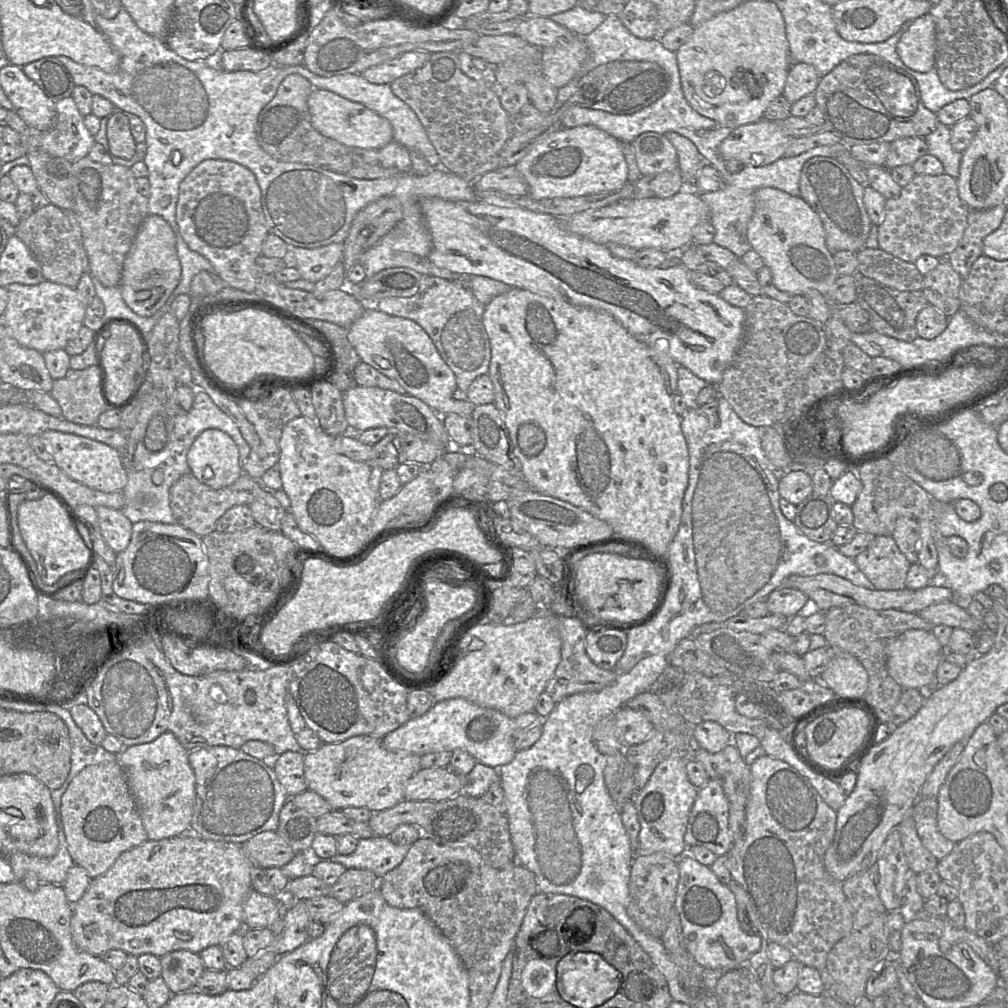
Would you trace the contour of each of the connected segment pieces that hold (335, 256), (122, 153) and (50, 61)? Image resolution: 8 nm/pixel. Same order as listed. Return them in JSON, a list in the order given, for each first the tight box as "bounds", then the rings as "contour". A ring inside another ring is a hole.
[{"bounds":[283,243,343,283],"contour":[[[332,243],[315,249],[290,248],[283,259],[287,268],[295,267],[301,279],[316,283],[325,278],[343,260],[343,243]]]},{"bounds":[106,109,136,159],"contour":[[[115,109],[109,114],[106,125],[109,154],[123,159],[131,159],[136,151],[136,142],[132,135],[130,122],[126,113]]]},{"bounds":[21,57,76,103],"contour":[[[44,57],[21,68],[54,103],[71,97],[76,86],[70,72],[57,57]]]}]

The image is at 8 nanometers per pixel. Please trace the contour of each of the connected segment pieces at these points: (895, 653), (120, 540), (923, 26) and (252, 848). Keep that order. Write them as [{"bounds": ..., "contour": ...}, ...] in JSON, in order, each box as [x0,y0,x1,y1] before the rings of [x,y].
[{"bounds":[885,630,944,689],"contour":[[[906,630],[892,638],[885,647],[887,671],[903,689],[928,686],[936,680],[936,670],[944,659],[944,649],[931,631]]]},{"bounds":[95,506,133,553],"contour":[[[97,506],[95,511],[101,535],[110,548],[116,553],[125,550],[131,538],[133,525],[131,521],[123,515],[121,510]]]},{"bounds":[896,13,935,73],"contour":[[[930,13],[911,22],[898,41],[896,52],[911,70],[925,73],[935,67],[935,22]]]},{"bounds":[242,831,296,869],"contour":[[[277,831],[256,834],[242,845],[242,849],[253,865],[263,869],[283,867],[296,855]]]}]

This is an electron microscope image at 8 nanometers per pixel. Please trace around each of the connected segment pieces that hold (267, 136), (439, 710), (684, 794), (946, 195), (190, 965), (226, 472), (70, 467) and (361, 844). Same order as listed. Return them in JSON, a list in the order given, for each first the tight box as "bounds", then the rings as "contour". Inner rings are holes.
[{"bounds":[256,74,354,175],"contour":[[[290,74],[280,83],[273,99],[262,109],[256,124],[256,138],[262,149],[278,161],[302,163],[346,175],[354,166],[350,148],[324,137],[310,122],[307,100],[314,90],[299,74]]]},{"bounds":[382,698,543,767],"contour":[[[452,698],[435,702],[433,706],[422,716],[411,718],[404,725],[387,734],[382,739],[383,746],[395,752],[407,752],[417,755],[424,755],[433,752],[453,752],[461,749],[472,755],[477,762],[481,762],[490,767],[502,767],[510,763],[517,751],[514,748],[514,733],[525,729],[531,725],[543,722],[543,719],[536,712],[531,711],[519,715],[516,718],[510,718],[495,709],[484,708],[476,705],[464,698]]]},{"bounds":[633,756,698,859],"contour":[[[670,756],[660,762],[654,769],[649,781],[643,789],[637,791],[633,803],[640,823],[638,837],[639,851],[645,854],[655,852],[665,853],[674,859],[679,857],[686,848],[684,834],[686,832],[689,814],[697,797],[698,789],[689,781],[686,772],[686,759],[684,756]]]},{"bounds":[877,173,969,263],"contour":[[[946,173],[937,176],[916,174],[902,188],[899,197],[887,199],[883,221],[877,226],[878,248],[911,263],[914,263],[921,255],[946,259],[961,240],[967,227],[969,213],[969,208],[959,197],[956,180]]]},{"bounds":[160,950,205,994],"contour":[[[176,950],[160,957],[161,978],[172,994],[195,990],[194,986],[205,970],[198,953]]]},{"bounds":[187,429,242,489],"contour":[[[206,429],[196,437],[187,463],[191,473],[212,489],[227,487],[242,474],[237,445],[219,429]]]},{"bounds":[40,430,127,493],"contour":[[[47,430],[40,435],[40,438],[52,454],[53,463],[73,480],[106,493],[122,491],[127,484],[127,472],[120,450],[86,437],[61,431]]]},{"bounds":[328,836,411,880],"contour":[[[374,836],[359,839],[357,848],[352,854],[337,854],[328,860],[339,863],[346,869],[372,871],[380,880],[402,863],[410,847],[411,845],[394,844],[387,836]]]}]

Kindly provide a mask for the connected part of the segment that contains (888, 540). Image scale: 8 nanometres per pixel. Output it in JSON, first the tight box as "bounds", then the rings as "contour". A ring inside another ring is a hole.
{"bounds":[854,536,911,590],"contour":[[[875,536],[854,560],[875,590],[899,590],[906,587],[911,563],[891,536]]]}

